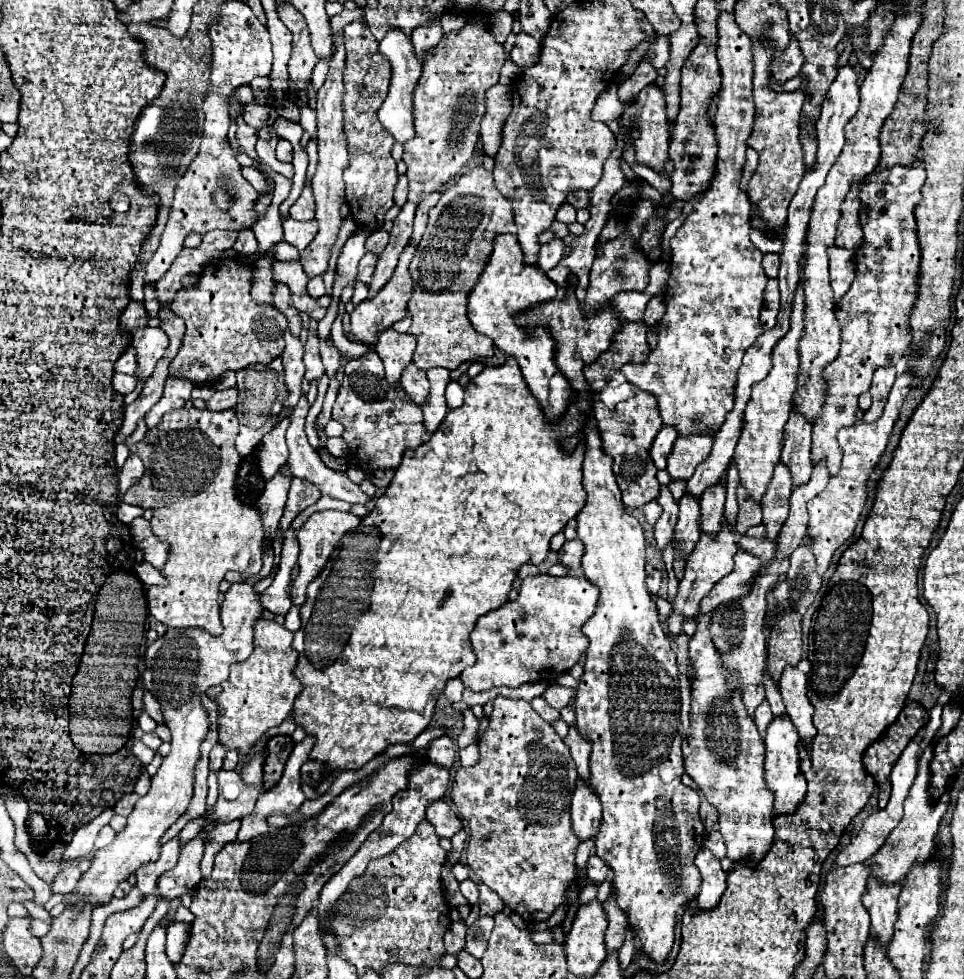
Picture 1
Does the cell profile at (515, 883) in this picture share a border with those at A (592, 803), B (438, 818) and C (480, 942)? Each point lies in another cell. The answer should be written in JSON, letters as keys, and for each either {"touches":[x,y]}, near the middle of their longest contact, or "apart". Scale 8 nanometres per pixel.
{"A":{"touches":[570,813]},"B":{"touches":[457,813]},"C":"apart"}

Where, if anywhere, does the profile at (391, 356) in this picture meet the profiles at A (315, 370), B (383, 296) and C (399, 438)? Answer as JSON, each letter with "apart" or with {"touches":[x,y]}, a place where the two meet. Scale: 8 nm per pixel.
{"A":"apart","B":{"touches":[380,330]},"C":{"touches":[384,371]}}

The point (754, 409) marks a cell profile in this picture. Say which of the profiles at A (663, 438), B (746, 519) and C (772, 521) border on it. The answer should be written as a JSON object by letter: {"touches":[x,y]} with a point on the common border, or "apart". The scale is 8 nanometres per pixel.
{"A":"apart","B":{"touches":[749,494]},"C":{"touches":[769,482]}}

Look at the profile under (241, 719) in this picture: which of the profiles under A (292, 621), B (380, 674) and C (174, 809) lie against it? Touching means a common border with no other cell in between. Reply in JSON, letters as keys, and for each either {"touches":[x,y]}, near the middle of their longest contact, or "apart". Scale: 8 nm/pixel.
{"A":{"touches":[288,628]},"B":{"touches":[294,673]},"C":{"touches":[248,657]}}

